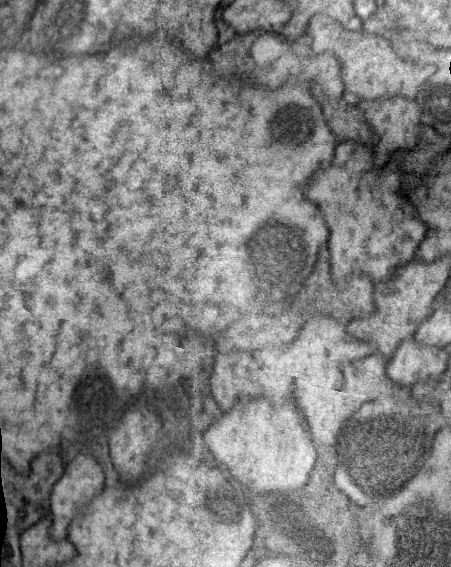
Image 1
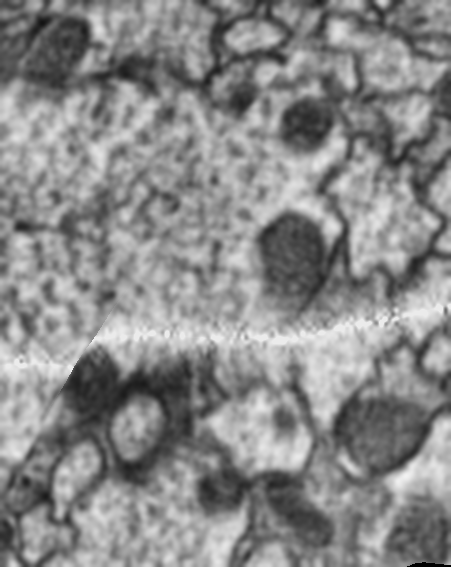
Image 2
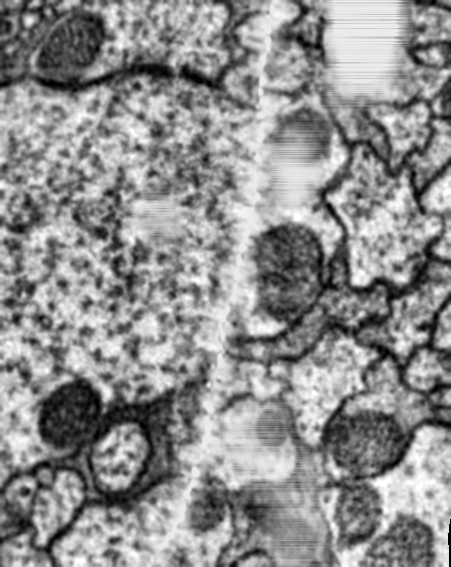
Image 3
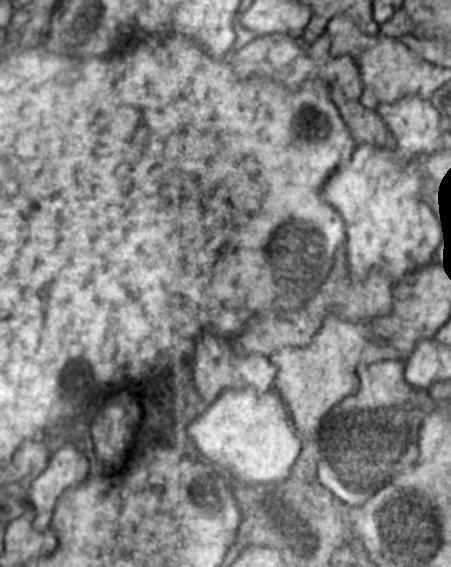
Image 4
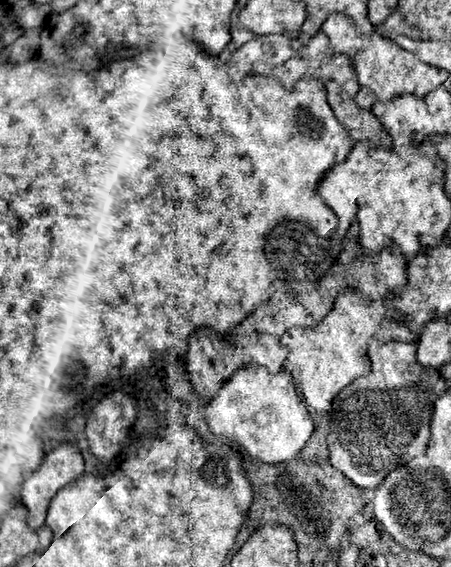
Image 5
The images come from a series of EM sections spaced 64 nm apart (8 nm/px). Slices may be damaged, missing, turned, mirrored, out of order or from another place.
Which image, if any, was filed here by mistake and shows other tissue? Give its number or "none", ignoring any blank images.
none

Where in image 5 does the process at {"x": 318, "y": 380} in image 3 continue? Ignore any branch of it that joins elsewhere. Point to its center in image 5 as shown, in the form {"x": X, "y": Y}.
{"x": 330, "y": 355}

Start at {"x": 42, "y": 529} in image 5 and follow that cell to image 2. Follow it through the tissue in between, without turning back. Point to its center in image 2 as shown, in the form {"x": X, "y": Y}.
{"x": 41, "y": 537}

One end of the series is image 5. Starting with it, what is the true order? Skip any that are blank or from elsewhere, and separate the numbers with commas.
5, 4, 1, 2, 3

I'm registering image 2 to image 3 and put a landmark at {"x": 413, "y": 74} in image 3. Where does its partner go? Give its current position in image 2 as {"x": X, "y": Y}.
{"x": 412, "y": 68}

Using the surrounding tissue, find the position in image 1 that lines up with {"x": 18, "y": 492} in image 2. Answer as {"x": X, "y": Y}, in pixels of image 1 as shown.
{"x": 18, "y": 513}

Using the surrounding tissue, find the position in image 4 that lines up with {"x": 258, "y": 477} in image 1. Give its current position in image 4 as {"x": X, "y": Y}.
{"x": 241, "y": 472}

